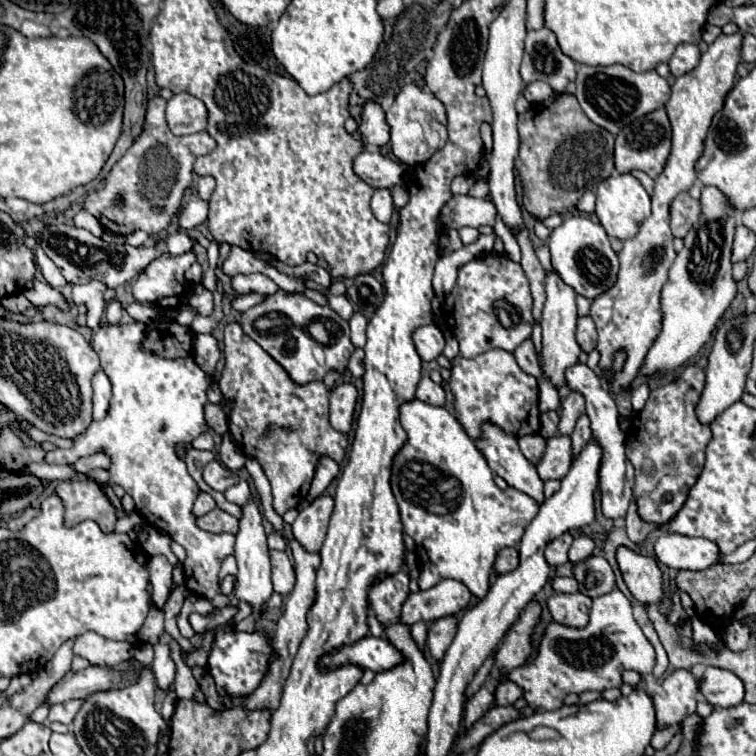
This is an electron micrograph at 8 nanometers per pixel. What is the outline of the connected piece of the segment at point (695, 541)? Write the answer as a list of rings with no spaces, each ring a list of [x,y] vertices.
[[[678,533],[660,535],[654,551],[658,561],[678,571],[702,571],[716,563],[720,557],[720,551],[716,551],[716,545],[712,541],[700,537],[684,537]]]

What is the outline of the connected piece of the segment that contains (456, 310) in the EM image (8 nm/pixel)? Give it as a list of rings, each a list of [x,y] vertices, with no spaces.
[[[502,253],[476,257],[460,267],[454,289],[444,301],[446,321],[460,345],[460,357],[476,357],[492,347],[514,351],[532,335],[532,295],[520,267]]]

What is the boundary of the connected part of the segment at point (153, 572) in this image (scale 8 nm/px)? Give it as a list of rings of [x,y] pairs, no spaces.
[[[154,555],[148,561],[148,573],[154,585],[154,601],[158,607],[162,607],[172,585],[172,563],[164,555]]]

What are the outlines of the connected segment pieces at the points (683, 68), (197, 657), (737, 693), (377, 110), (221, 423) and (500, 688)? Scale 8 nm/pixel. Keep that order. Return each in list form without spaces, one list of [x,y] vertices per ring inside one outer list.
[[[682,43],[680,47],[676,47],[672,59],[670,59],[670,71],[674,77],[680,77],[680,75],[686,75],[690,73],[700,61],[700,51],[696,45],[692,43]]]
[[[208,631],[204,636],[202,646],[194,652],[190,652],[184,660],[185,663],[191,668],[198,666],[204,669],[207,666],[208,652],[210,650],[213,637],[214,631]]]
[[[706,667],[700,679],[700,693],[712,707],[734,707],[744,701],[744,685],[740,679],[718,667]]]
[[[368,99],[362,111],[362,123],[360,123],[362,141],[370,149],[378,149],[390,141],[390,127],[386,123],[386,113],[380,103]]]
[[[208,403],[204,407],[204,417],[206,417],[206,423],[208,427],[218,433],[218,435],[224,435],[228,431],[228,417],[224,415],[224,411],[218,407],[218,405],[212,405]]]
[[[502,681],[496,685],[496,691],[494,691],[494,703],[500,707],[500,705],[512,705],[518,697],[522,697],[522,691],[520,687],[516,687],[516,683],[512,681]]]

